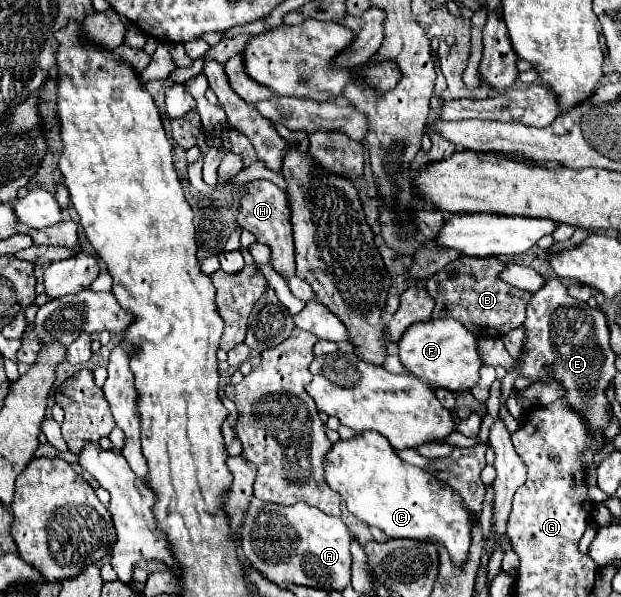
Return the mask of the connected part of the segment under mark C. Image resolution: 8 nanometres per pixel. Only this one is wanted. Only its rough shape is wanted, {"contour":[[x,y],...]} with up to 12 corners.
{"contour":[[382,434],[332,444],[326,482],[388,538],[466,564],[476,514]]}

